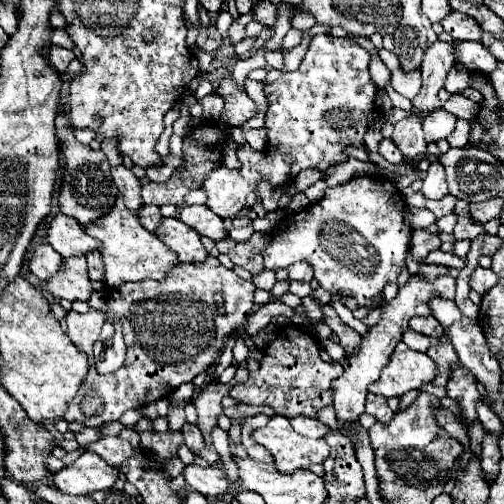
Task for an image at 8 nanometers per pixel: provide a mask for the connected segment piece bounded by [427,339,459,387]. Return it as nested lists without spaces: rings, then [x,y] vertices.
[[[439,341],[437,345],[429,347],[427,355],[437,363],[437,377],[433,379],[433,385],[435,387],[445,387],[447,381],[449,381],[449,367],[453,363],[457,363],[457,353],[453,351],[453,345],[447,341]]]

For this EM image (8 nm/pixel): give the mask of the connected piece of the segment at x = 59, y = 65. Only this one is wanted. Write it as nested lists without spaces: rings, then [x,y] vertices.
[[[53,45],[53,49],[51,49],[51,63],[55,65],[57,71],[65,73],[65,71],[67,71],[67,65],[69,65],[73,59],[75,59],[75,53],[73,53],[73,51],[69,51],[69,49],[65,49],[65,47],[55,47],[55,45]]]

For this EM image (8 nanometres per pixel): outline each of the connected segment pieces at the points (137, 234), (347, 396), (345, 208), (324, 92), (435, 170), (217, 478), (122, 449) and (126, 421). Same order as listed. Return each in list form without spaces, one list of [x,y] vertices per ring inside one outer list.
[[[121,195],[117,197],[113,209],[101,217],[97,223],[87,225],[85,233],[89,233],[91,237],[95,237],[97,241],[101,241],[101,255],[103,255],[103,263],[105,263],[105,283],[107,287],[117,289],[121,283],[129,283],[129,281],[143,281],[143,279],[165,279],[165,275],[169,273],[169,269],[175,267],[175,263],[179,261],[177,255],[173,255],[173,249],[165,247],[165,243],[161,243],[161,239],[157,239],[155,233],[147,231],[143,227],[143,223],[139,221],[137,215],[133,215]]]
[[[411,277],[409,283],[399,289],[399,295],[391,303],[383,305],[381,321],[377,325],[369,327],[369,335],[363,337],[359,351],[349,357],[349,369],[337,381],[333,381],[333,389],[335,389],[333,407],[335,407],[339,423],[355,421],[365,411],[365,395],[367,395],[369,383],[379,379],[381,369],[389,363],[389,359],[393,355],[393,347],[401,341],[403,333],[409,329],[409,319],[433,313],[433,311],[429,311],[429,299],[433,299],[435,295],[441,295],[443,299],[453,301],[455,299],[455,279],[441,277],[435,283],[427,283],[421,277]]]
[[[369,175],[327,189],[325,197],[315,205],[309,205],[299,213],[291,213],[283,217],[283,221],[271,235],[269,247],[263,253],[265,267],[275,271],[281,267],[289,267],[297,261],[307,261],[315,271],[315,279],[325,291],[329,291],[331,295],[353,297],[359,307],[371,311],[379,295],[383,293],[383,287],[395,283],[399,273],[405,269],[405,257],[409,251],[409,241],[413,231],[405,223],[403,205],[397,201],[397,197],[391,191],[397,189],[389,179],[369,179]]]
[[[315,35],[299,69],[293,73],[283,73],[275,83],[263,83],[265,97],[269,101],[267,117],[263,129],[267,131],[267,145],[263,151],[253,149],[249,143],[243,143],[237,147],[237,157],[241,161],[241,169],[227,169],[219,167],[215,169],[203,183],[203,189],[207,189],[207,207],[215,211],[219,217],[235,217],[247,203],[247,197],[259,195],[259,183],[265,179],[273,187],[287,187],[293,183],[293,179],[303,169],[317,169],[325,173],[329,167],[345,163],[349,159],[347,147],[363,149],[363,135],[369,129],[371,117],[377,115],[377,85],[369,77],[369,61],[371,55],[367,49],[359,47],[357,43],[345,39],[335,39],[329,35]]]
[[[431,163],[431,167],[427,169],[427,177],[423,181],[421,193],[429,199],[441,199],[443,195],[447,195],[447,181],[445,181],[441,163]]]
[[[187,465],[185,481],[189,483],[189,489],[199,491],[205,497],[221,497],[231,491],[231,483],[225,479],[225,471],[219,465],[211,467],[199,467],[199,465]]]
[[[111,435],[99,439],[97,443],[89,443],[87,449],[101,455],[107,463],[111,463],[115,467],[121,467],[121,463],[133,455],[133,449],[125,439],[111,437]]]
[[[131,409],[126,411],[120,418],[120,422],[129,429],[134,429],[137,421],[143,416],[141,409]]]

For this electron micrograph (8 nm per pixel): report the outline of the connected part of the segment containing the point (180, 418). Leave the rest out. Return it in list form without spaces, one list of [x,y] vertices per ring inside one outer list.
[[[171,405],[171,407],[169,407],[169,421],[171,421],[171,431],[173,431],[173,429],[181,429],[181,427],[185,425],[185,411],[183,411],[183,407],[175,409],[175,407]]]

